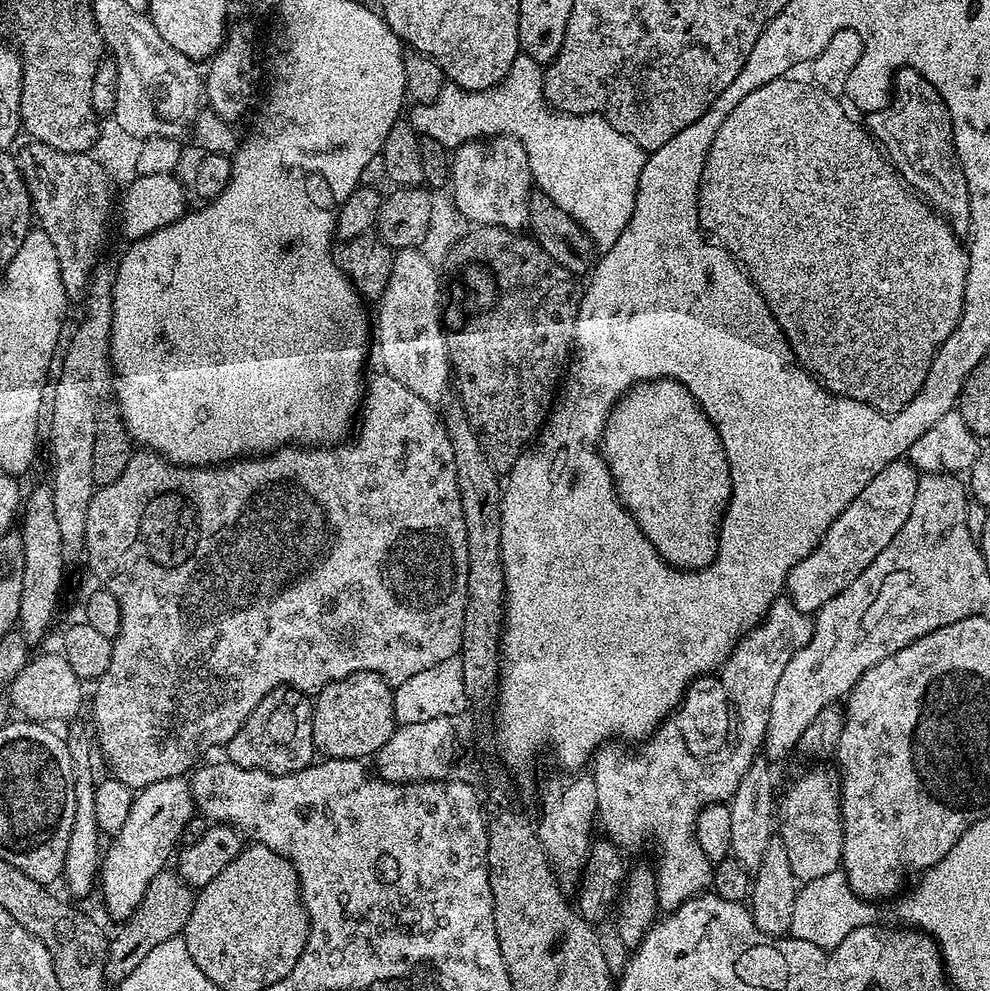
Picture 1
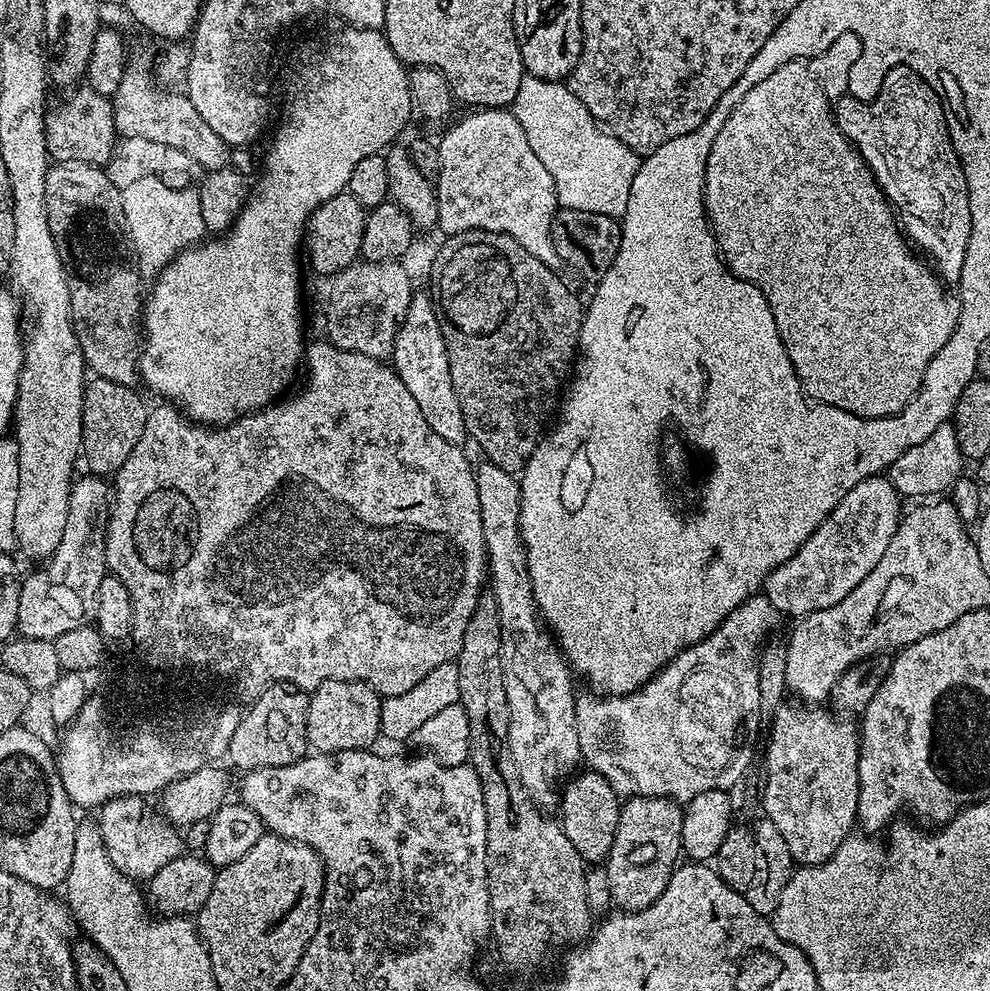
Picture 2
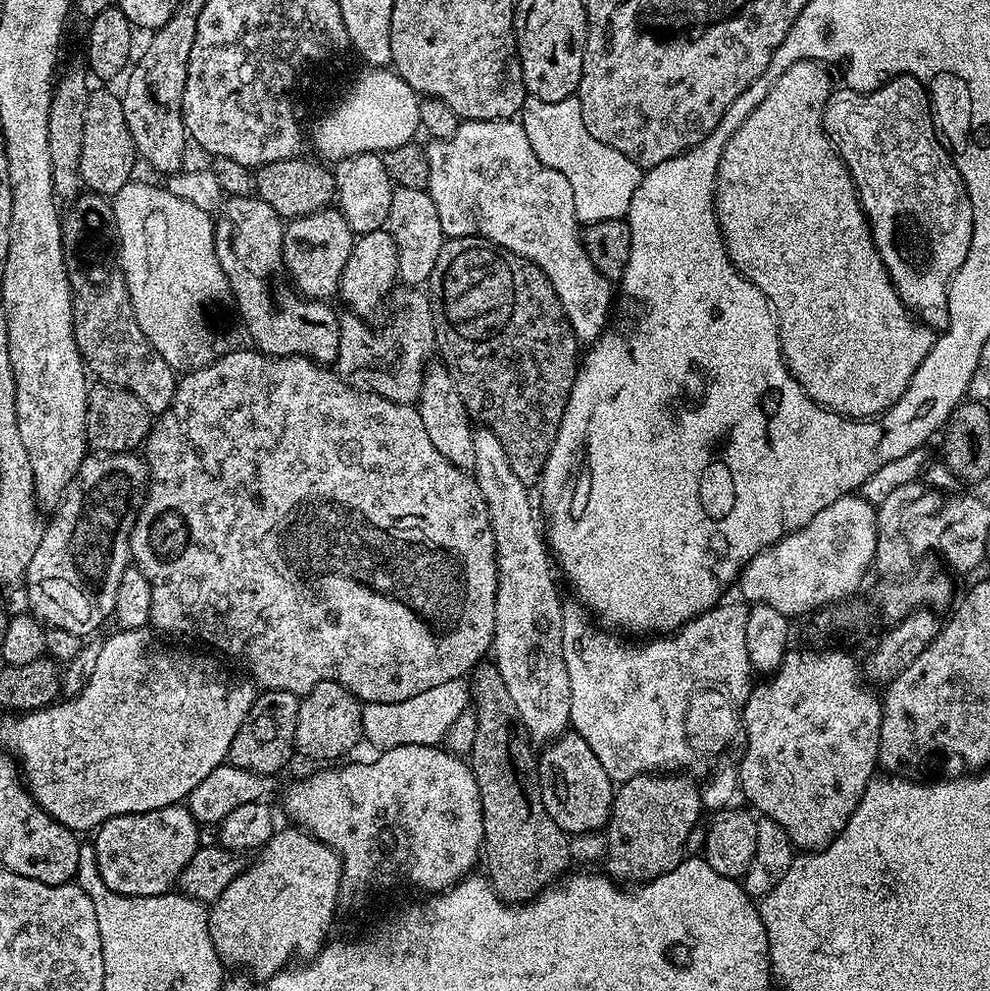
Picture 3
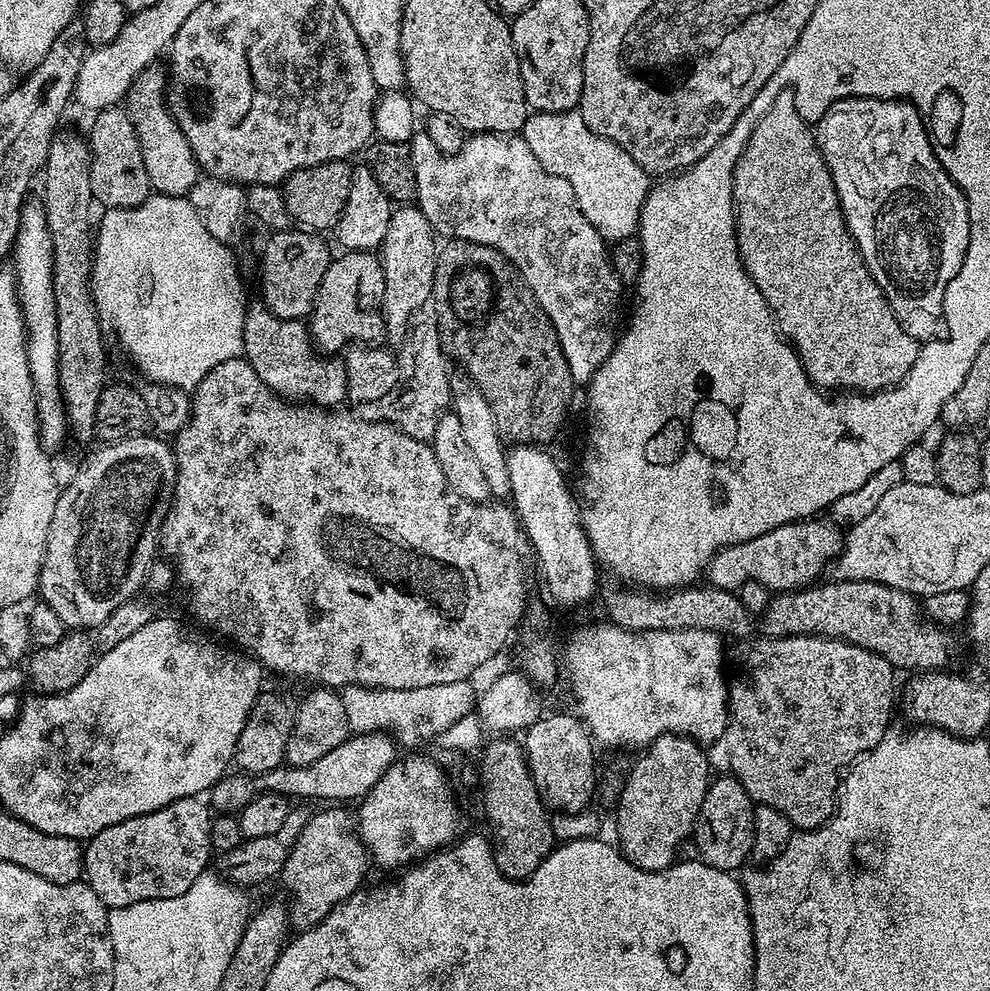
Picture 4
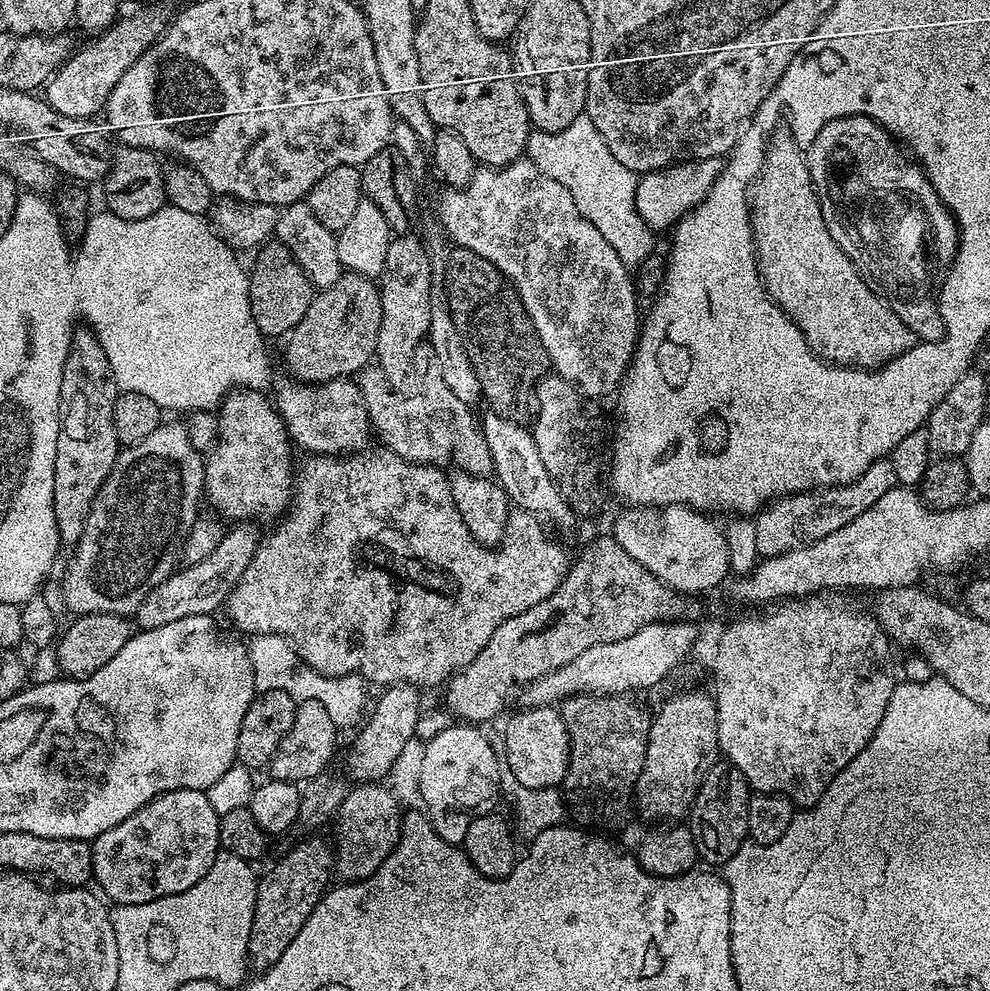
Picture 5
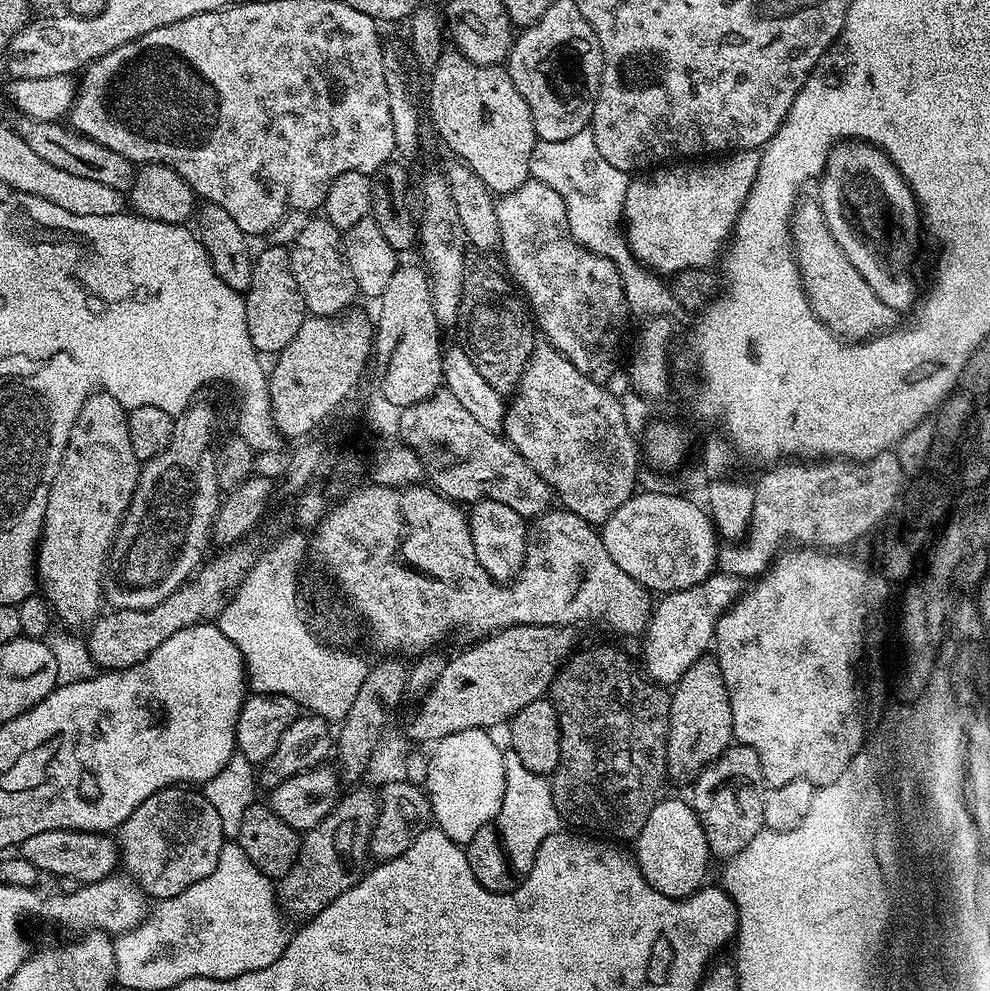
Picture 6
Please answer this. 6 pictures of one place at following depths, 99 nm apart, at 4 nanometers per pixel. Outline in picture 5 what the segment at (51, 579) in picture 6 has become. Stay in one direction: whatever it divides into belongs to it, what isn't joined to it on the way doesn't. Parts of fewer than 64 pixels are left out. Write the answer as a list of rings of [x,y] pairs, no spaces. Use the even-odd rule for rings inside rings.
[[[87,326],[77,327],[72,333],[72,348],[68,352],[62,372],[58,450],[54,454],[54,518],[58,522],[61,545],[74,546],[80,540],[94,498],[111,474],[114,462],[122,451],[120,439],[114,430],[117,395],[118,389],[116,380],[112,377],[110,358],[106,358],[95,332]]]

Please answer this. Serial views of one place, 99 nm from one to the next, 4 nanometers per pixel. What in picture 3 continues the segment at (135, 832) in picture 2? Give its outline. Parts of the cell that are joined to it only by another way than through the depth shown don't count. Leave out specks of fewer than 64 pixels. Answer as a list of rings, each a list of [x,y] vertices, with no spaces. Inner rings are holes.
[[[182,804],[162,807],[134,815],[116,815],[104,821],[110,828],[122,828],[121,879],[124,896],[160,896],[178,881],[183,868],[200,847],[200,826],[192,812]]]

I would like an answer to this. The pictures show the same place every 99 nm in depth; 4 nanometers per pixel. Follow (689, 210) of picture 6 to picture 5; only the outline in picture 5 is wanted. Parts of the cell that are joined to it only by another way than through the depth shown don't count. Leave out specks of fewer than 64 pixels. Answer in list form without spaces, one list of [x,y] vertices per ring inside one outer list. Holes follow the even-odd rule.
[[[719,159],[681,160],[674,164],[667,164],[665,168],[643,173],[636,182],[638,214],[653,230],[671,229],[691,208],[697,208],[706,198],[706,194],[718,178],[721,167]]]

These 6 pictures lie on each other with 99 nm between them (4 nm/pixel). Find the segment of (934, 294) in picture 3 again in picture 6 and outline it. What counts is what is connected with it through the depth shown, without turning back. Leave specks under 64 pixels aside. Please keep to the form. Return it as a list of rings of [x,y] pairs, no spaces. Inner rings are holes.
[[[841,140],[833,143],[824,160],[824,170],[818,177],[820,184],[820,212],[822,222],[830,230],[834,242],[850,258],[850,266],[862,274],[866,286],[886,302],[886,306],[897,310],[911,309],[918,299],[916,284],[912,281],[912,259],[916,256],[916,235],[922,232],[922,218],[916,200],[900,171],[890,162],[881,148],[867,140]]]

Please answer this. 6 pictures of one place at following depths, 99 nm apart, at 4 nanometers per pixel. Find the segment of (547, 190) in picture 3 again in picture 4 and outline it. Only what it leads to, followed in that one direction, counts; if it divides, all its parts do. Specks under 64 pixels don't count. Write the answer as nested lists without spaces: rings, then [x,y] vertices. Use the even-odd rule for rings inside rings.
[[[417,130],[413,132],[410,141],[410,160],[414,166],[414,178],[416,179],[415,203],[422,210],[422,214],[426,214],[437,237],[465,240],[471,244],[489,244],[490,247],[498,249],[519,270],[520,276],[530,286],[538,306],[542,306],[542,310],[548,315],[548,320],[556,331],[556,337],[560,339],[562,354],[566,358],[566,366],[570,368],[573,381],[580,386],[587,385],[598,370],[598,366],[602,366],[602,362],[606,362],[606,358],[610,358],[612,347],[617,342],[618,328],[616,332],[616,324],[612,319],[620,312],[622,285],[613,269],[604,237],[598,234],[598,230],[589,222],[586,214],[582,214],[582,210],[574,198],[574,190],[570,187],[570,182],[566,182],[566,178],[558,178],[558,174],[550,174],[546,171],[538,162],[538,158],[534,158],[534,150],[530,150],[530,146],[526,146],[524,137],[520,134],[504,135],[494,132],[472,134],[465,139],[462,150],[458,154],[447,156],[442,154],[442,150],[438,150],[438,146],[434,146],[434,141],[430,139],[428,131]]]

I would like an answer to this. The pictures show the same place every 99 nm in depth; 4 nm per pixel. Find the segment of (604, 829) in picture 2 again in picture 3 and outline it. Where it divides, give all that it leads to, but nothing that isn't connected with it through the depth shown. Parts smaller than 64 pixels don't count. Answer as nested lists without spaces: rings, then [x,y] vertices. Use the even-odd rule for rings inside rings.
[[[571,730],[557,736],[545,748],[548,749],[541,754],[540,765],[534,768],[534,775],[540,785],[546,814],[550,814],[558,828],[570,836],[601,831],[611,815],[614,793],[614,781],[606,774],[606,766],[602,766],[594,750],[586,746],[586,738]]]

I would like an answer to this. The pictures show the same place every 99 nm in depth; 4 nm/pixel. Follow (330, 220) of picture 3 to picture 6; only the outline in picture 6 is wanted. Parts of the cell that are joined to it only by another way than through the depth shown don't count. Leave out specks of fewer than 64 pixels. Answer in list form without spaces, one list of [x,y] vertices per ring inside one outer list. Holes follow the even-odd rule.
[[[267,246],[260,253],[256,252],[252,261],[250,284],[243,293],[246,306],[246,330],[250,330],[250,342],[261,354],[278,354],[290,346],[298,326],[306,318],[306,309],[298,278],[294,278],[292,253],[284,246]]]

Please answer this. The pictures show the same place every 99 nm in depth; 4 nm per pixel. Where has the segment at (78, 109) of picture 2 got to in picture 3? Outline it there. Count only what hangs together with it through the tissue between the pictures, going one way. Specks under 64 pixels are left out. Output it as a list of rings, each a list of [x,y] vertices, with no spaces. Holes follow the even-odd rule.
[[[93,91],[88,98],[88,117],[80,155],[80,178],[83,187],[89,193],[107,198],[115,197],[116,192],[133,179],[132,167],[136,162],[138,163],[138,153],[127,128],[121,97],[116,92]]]

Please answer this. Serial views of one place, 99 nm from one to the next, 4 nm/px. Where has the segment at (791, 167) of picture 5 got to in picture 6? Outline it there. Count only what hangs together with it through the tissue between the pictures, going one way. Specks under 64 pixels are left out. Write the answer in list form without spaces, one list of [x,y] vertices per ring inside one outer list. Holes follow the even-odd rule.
[[[819,219],[800,220],[796,224],[795,221],[791,225],[790,233],[791,243],[794,245],[794,259],[800,274],[800,285],[804,289],[804,298],[811,306],[813,314],[835,336],[848,342],[863,342],[877,334],[889,331],[897,323],[897,309],[886,306],[886,302],[882,302],[882,298],[878,298],[878,294],[874,294],[874,290],[870,290],[870,286],[866,286],[862,274],[858,274],[858,270],[854,270],[854,266],[850,266],[850,258],[846,258],[846,254],[842,254],[838,242],[834,242],[830,230],[823,222]]]

